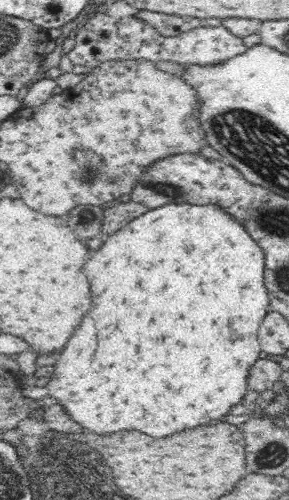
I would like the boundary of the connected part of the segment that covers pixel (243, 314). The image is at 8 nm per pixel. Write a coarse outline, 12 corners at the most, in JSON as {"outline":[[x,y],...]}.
{"outline":[[214,203],[108,236],[33,400],[96,434],[219,422],[265,255]]}

